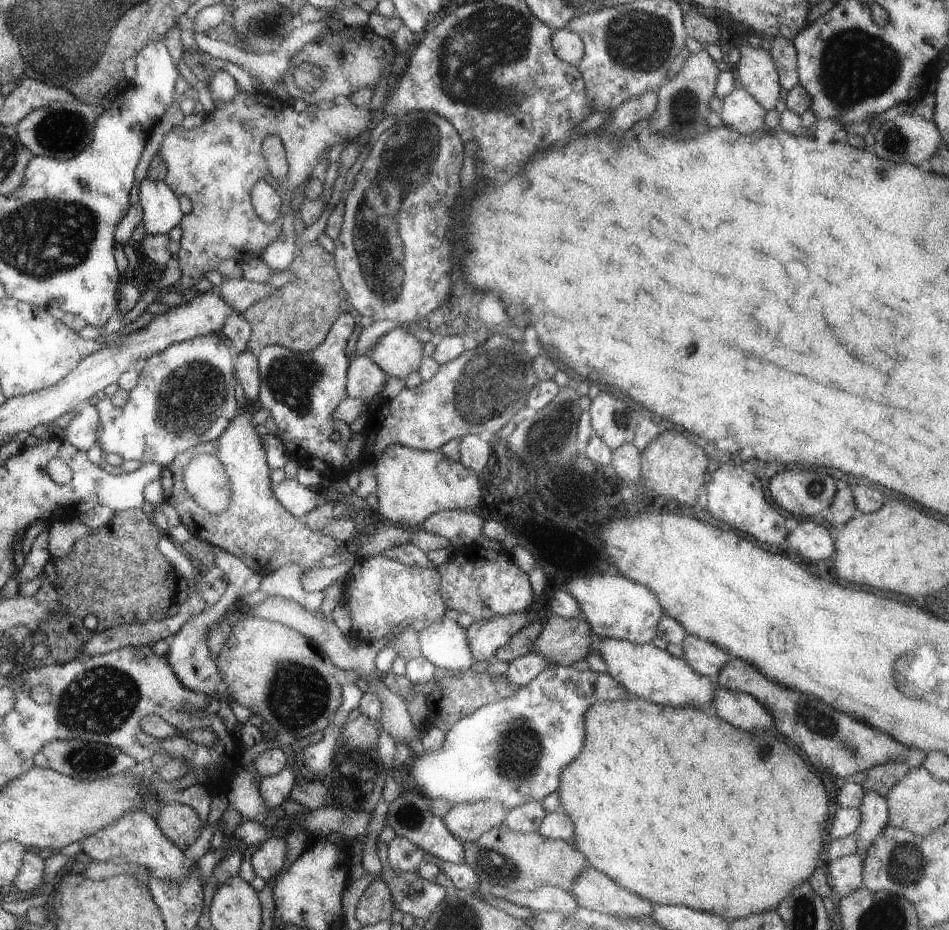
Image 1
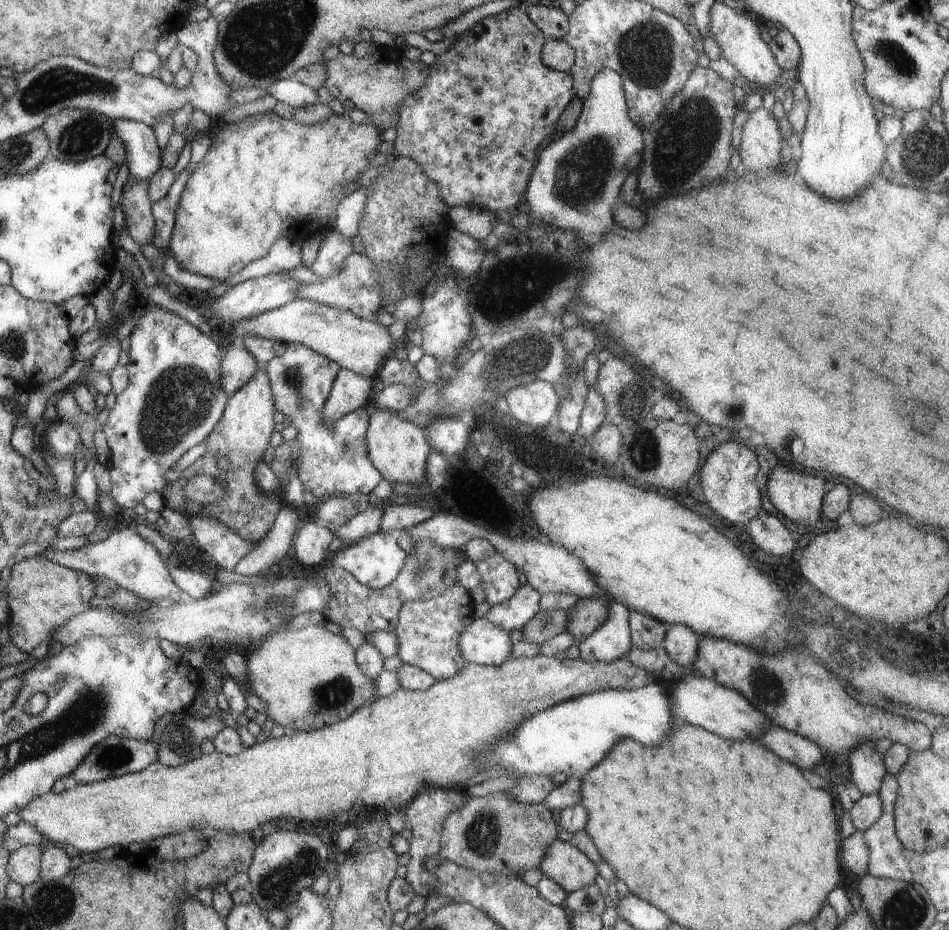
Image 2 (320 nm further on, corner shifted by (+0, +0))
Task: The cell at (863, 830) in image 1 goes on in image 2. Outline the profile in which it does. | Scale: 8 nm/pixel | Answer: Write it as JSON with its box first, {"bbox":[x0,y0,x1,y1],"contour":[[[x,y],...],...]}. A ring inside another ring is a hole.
{"bbox":[846,743,886,794],"contour":[[[874,743],[855,745],[846,756],[849,780],[860,794],[878,792],[883,775],[886,773],[882,754],[874,749]]]}

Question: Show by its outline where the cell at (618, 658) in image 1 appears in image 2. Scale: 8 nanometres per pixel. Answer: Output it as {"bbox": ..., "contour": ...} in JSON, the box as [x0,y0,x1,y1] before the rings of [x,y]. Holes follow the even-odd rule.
{"bbox":[669,672,768,740],"contour":[[[690,672],[688,675],[680,680],[677,680],[675,688],[672,692],[669,692],[669,708],[673,712],[673,718],[679,718],[679,720],[685,720],[689,724],[695,724],[695,726],[701,726],[717,736],[723,736],[723,738],[731,738],[731,740],[757,740],[768,729],[768,718],[758,711],[749,701],[738,692],[731,690],[730,688],[717,684],[714,680],[707,677],[697,676]]]}

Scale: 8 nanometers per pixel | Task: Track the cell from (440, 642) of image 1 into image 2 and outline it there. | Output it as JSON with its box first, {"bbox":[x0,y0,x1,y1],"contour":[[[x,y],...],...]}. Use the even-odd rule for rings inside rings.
{"bbox":[457,617,512,664],"contour":[[[483,617],[473,619],[457,639],[460,655],[467,663],[501,664],[509,657],[512,646],[508,635],[505,629],[488,623]]]}

